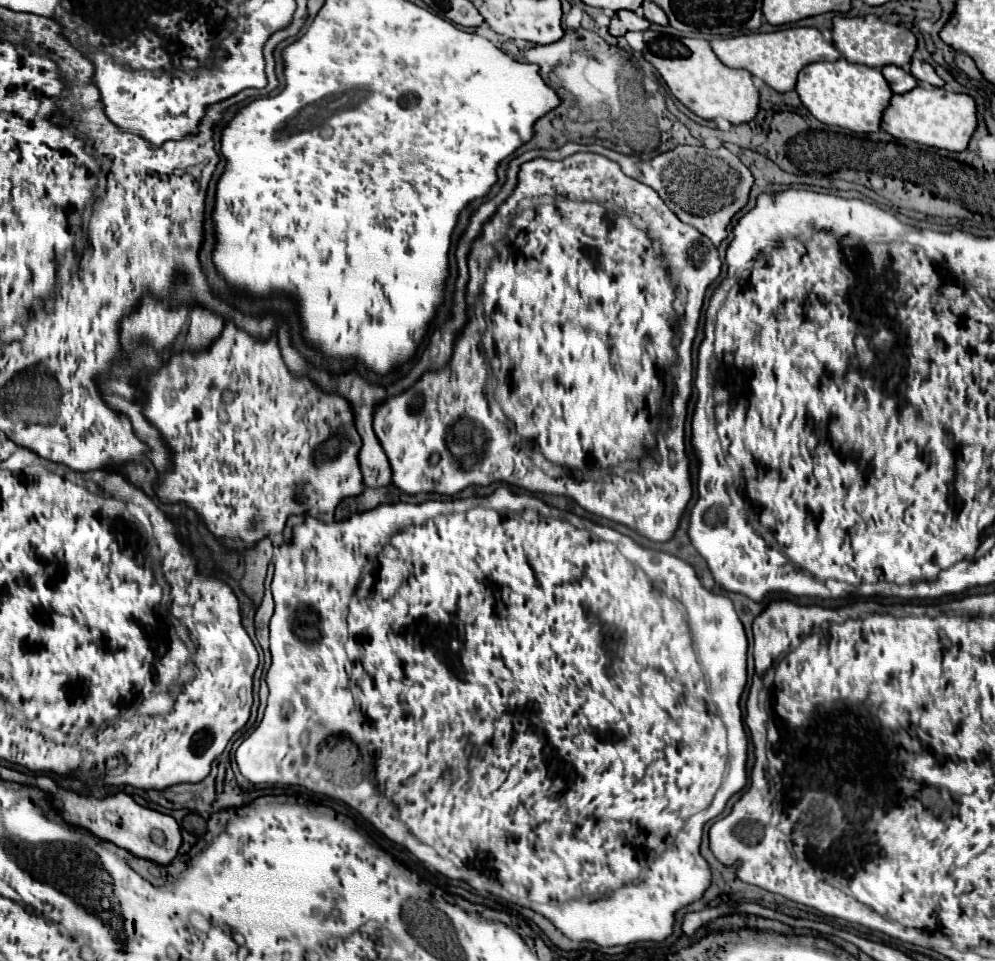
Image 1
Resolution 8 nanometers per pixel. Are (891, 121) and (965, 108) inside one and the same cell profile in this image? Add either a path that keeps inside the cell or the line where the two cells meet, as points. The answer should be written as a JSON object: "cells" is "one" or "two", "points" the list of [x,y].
{"cells":"one","points":[[929,121]]}

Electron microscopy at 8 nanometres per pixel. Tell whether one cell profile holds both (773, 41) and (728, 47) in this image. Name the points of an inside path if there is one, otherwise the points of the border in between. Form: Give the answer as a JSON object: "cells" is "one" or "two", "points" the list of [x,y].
{"cells":"one","points":[[740,42]]}

